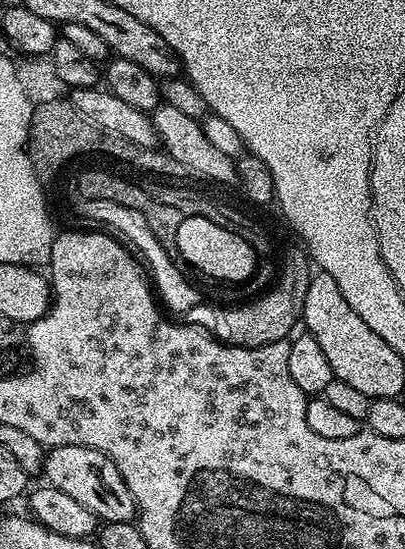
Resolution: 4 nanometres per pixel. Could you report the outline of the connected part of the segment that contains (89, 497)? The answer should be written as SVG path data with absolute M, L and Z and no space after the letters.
M60 445L49 448L42 461L42 475L49 486L68 493L75 501L80 501L84 509L92 509L99 520L108 523L129 523L135 518L136 504L132 489L120 477L120 469L107 455L84 445Z

